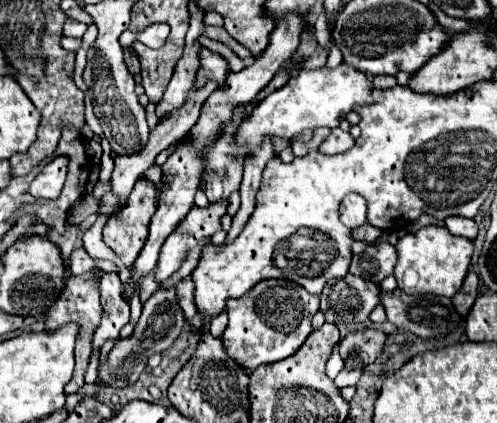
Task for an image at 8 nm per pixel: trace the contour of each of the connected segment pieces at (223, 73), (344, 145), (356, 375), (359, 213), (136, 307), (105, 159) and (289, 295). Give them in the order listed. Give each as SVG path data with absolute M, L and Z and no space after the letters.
M201 46L199 62L201 64L199 64L199 70L195 74L195 82L197 82L195 86L199 88L199 86L205 86L209 80L213 80L213 82L217 82L217 88L223 90L225 80L227 80L227 60L221 54Z
M335 128L335 130L331 130L329 138L319 146L319 152L333 156L333 154L347 152L353 144L355 144L355 140L353 140L353 136L349 132L343 132L341 128Z
M341 370L339 376L335 378L335 384L339 388L343 388L343 386L355 386L359 382L359 378L361 378L361 370Z
M347 194L341 202L341 222L347 228L359 228L367 222L367 202L359 194Z
M137 286L137 290L133 293L133 296L131 298L130 305L130 321L133 323L137 323L141 313L142 313L142 304L139 300L139 287Z
M103 149L98 183L105 183L109 181L114 168L113 159L114 158L111 156L111 149Z
M261 280L241 298L227 300L229 324L223 332L225 348L231 358L237 358L245 370L255 370L261 364L283 360L299 350L311 332L311 318L319 310L319 296L301 290L289 280Z

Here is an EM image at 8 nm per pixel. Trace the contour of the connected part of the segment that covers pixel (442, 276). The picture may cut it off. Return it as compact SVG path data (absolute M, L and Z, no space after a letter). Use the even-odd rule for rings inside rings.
M425 226L413 234L405 234L395 244L399 262L395 266L395 278L401 290L407 294L435 294L435 296L453 296L469 270L473 242L453 236L441 226Z

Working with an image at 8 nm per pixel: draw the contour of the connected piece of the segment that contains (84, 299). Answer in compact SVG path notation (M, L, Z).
M71 276L61 298L51 306L47 318L45 318L45 328L47 330L55 330L67 322L77 322L81 326L79 336L77 336L77 346L75 346L75 372L71 382L65 386L65 394L75 394L85 386L85 372L89 366L89 358L91 358L91 336L93 330L97 328L97 322L101 318L101 304L99 304L99 294L93 294L93 286L89 286L89 278L85 276Z

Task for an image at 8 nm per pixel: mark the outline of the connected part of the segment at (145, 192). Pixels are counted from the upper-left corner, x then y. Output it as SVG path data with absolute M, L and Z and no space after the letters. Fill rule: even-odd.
M139 178L135 182L135 188L129 196L125 210L121 210L121 214L117 214L117 218L109 218L107 224L103 226L103 242L123 260L125 266L131 266L133 258L137 258L137 254L141 252L141 246L145 244L145 238L147 238L149 222L151 222L155 210L157 210L157 188L151 180Z

